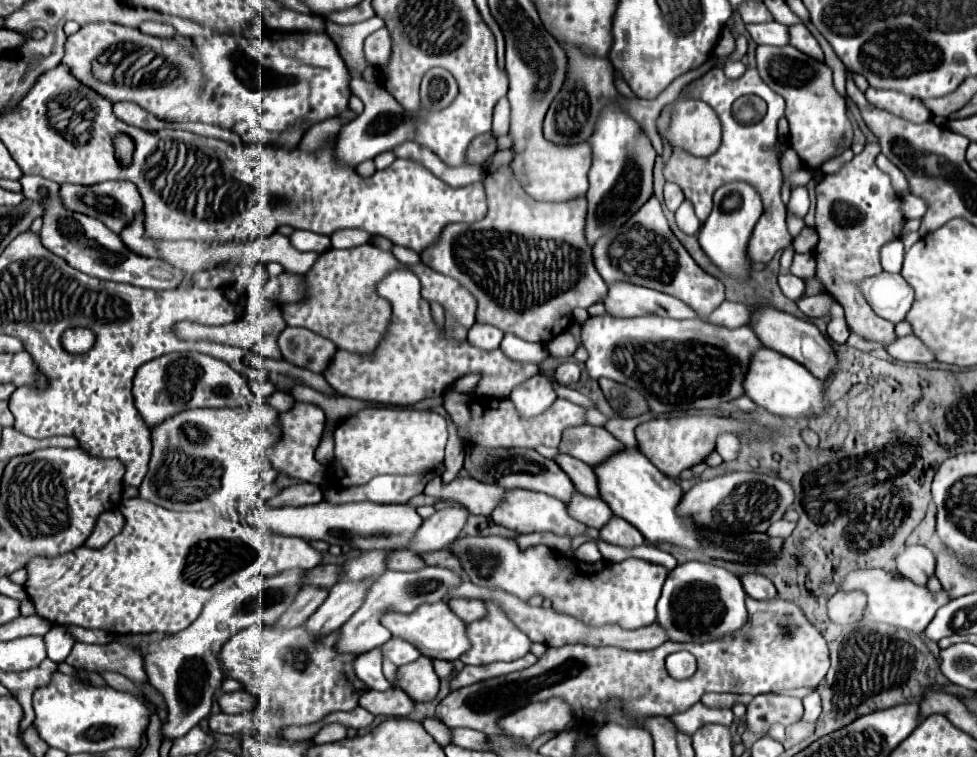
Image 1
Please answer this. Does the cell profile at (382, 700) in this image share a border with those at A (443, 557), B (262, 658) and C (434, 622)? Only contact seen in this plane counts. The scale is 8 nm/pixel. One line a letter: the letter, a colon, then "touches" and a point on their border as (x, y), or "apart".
A: apart
B: touches (361, 696)
C: apart

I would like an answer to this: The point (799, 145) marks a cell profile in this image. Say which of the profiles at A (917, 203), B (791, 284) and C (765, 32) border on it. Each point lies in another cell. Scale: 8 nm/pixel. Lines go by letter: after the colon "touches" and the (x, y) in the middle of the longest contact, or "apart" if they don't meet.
A: apart
B: apart
C: touches (773, 45)

